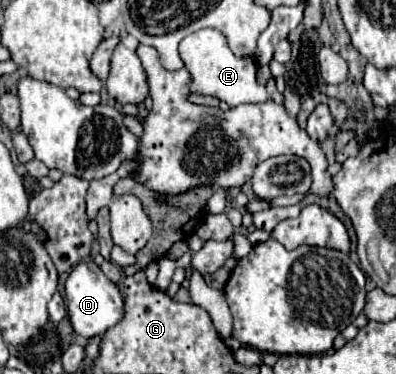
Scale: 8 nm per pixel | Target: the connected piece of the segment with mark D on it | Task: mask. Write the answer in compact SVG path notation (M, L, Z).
M92 260L80 262L70 272L64 294L66 294L66 308L68 308L68 318L72 322L72 328L84 340L102 336L106 330L114 328L124 316L124 300L118 286L112 280L108 280Z

